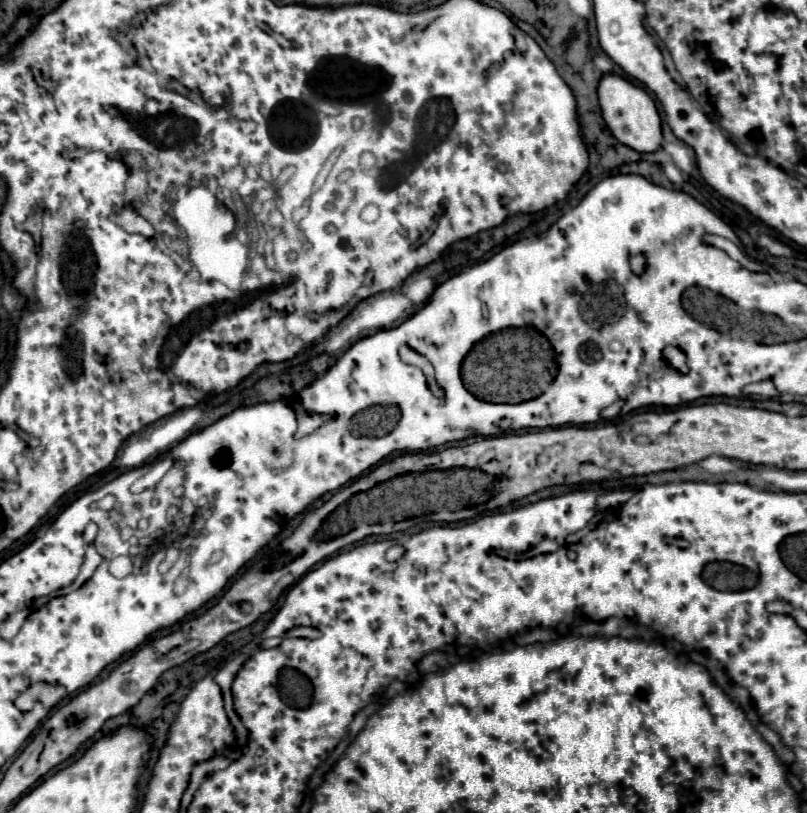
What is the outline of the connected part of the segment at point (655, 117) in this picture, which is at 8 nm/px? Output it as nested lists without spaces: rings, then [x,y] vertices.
[[[604,74],[598,84],[598,100],[602,108],[602,116],[616,136],[618,142],[638,150],[638,152],[656,152],[662,144],[662,128],[660,128],[660,114],[656,110],[654,100],[648,92],[618,74]]]

